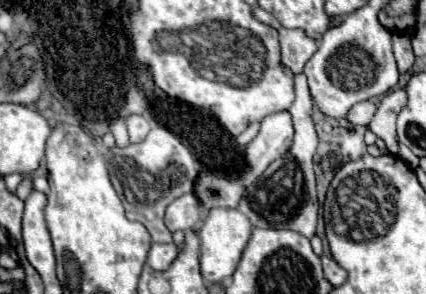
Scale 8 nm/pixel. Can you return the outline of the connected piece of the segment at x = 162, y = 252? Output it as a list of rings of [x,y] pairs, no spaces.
[[[153,244],[149,250],[149,256],[147,256],[147,264],[153,270],[163,272],[173,264],[175,258],[177,258],[177,246],[175,244]]]

